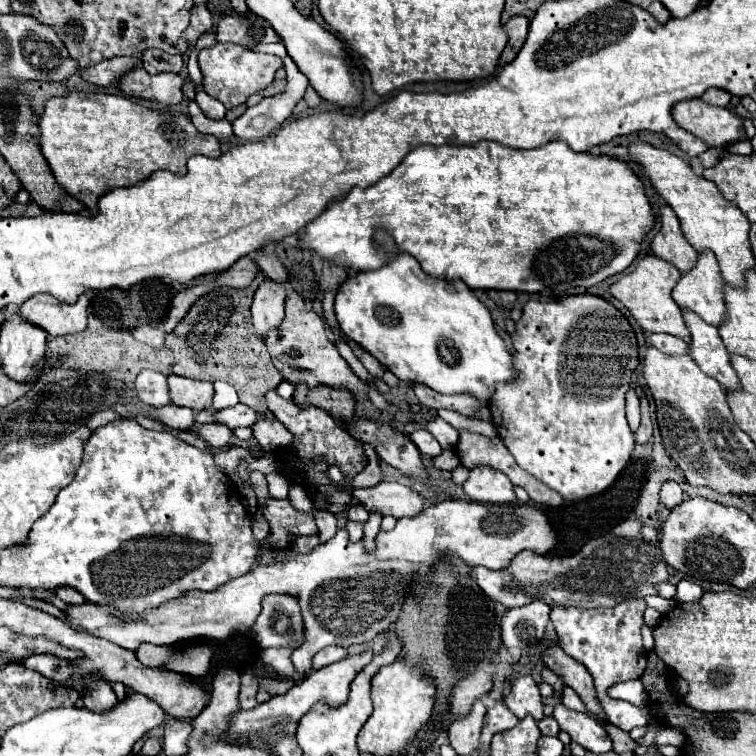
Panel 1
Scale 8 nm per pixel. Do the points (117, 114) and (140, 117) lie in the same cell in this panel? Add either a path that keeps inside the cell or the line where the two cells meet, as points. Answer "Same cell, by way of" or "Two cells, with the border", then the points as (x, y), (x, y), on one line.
Same cell, by way of (128, 115)

